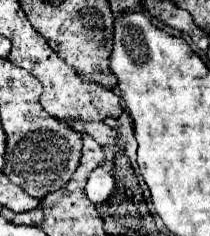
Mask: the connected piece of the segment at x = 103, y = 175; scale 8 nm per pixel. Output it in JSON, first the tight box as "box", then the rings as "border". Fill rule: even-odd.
{"box":[86,167,116,203],"border":[[[96,167],[86,181],[86,197],[92,203],[106,203],[116,191],[116,179],[104,167]]]}

